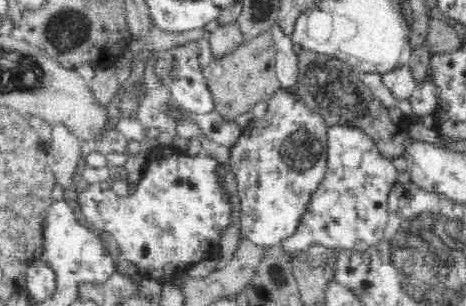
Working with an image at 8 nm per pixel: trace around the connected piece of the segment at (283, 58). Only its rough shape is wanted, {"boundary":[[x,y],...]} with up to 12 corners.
{"boundary":[[275,24],[275,72],[280,88],[292,91],[298,79],[298,55],[292,39]]}

